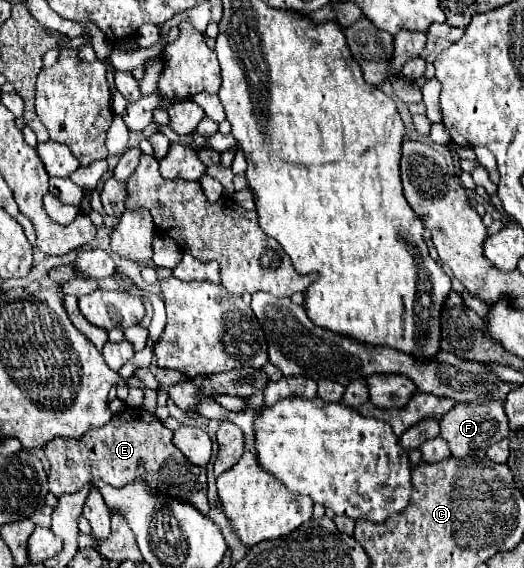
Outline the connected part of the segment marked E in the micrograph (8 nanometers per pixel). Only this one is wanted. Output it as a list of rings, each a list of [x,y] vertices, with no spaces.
[[[125,408],[121,414],[115,414],[107,426],[101,430],[89,430],[89,434],[83,434],[77,440],[71,438],[53,438],[45,444],[45,456],[51,462],[49,470],[49,490],[57,496],[71,494],[81,490],[91,480],[103,480],[111,486],[125,486],[137,476],[143,476],[149,486],[155,490],[181,498],[189,504],[193,504],[201,514],[209,512],[209,500],[207,500],[207,468],[193,466],[175,446],[173,446],[173,432],[167,430],[161,420],[157,420],[153,414],[141,410],[141,408]]]

